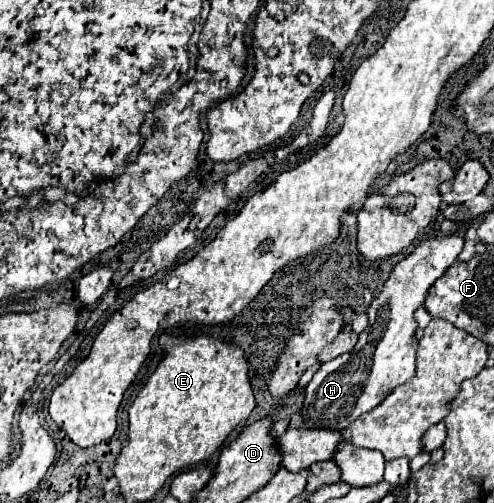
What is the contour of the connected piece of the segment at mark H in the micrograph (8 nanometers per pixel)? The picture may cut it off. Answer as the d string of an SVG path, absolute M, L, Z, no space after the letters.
M472 220L462 222L460 232L454 236L438 236L422 242L408 258L394 266L380 296L368 308L370 326L360 334L354 350L322 364L306 386L302 418L308 428L342 432L354 422L354 418L378 406L390 392L394 392L396 386L414 378L418 350L418 340L414 338L414 330L418 328L414 310L424 302L428 288L462 252L464 232L470 224Z

